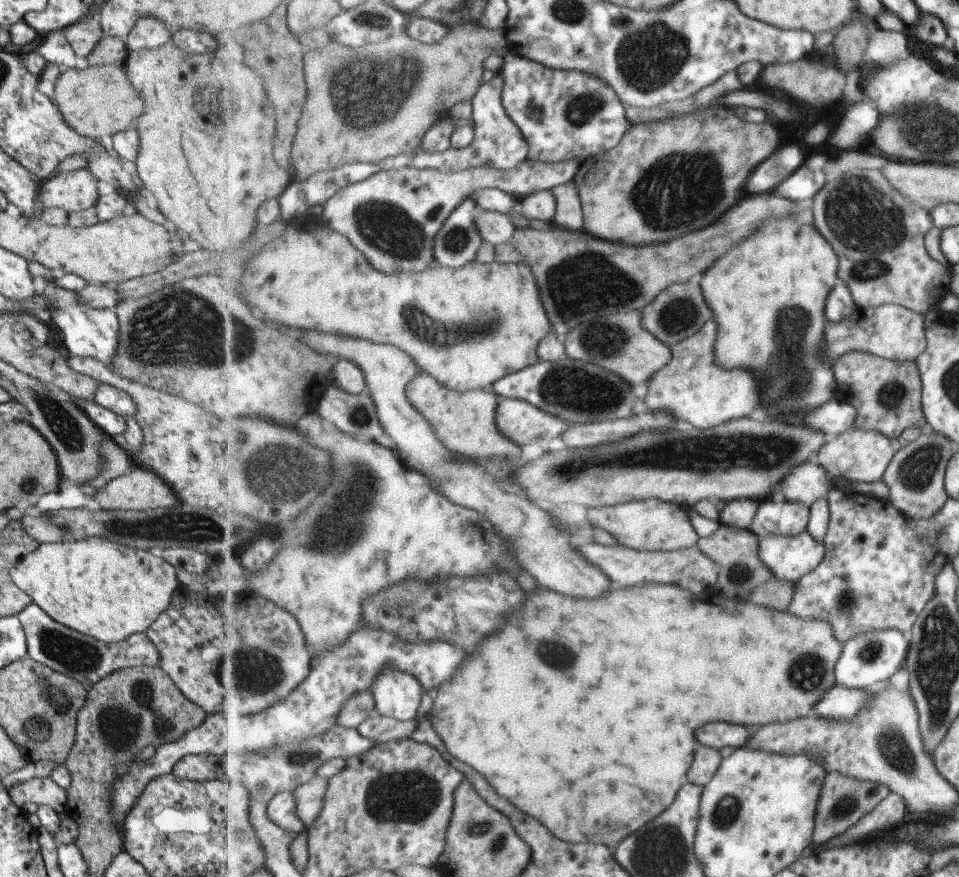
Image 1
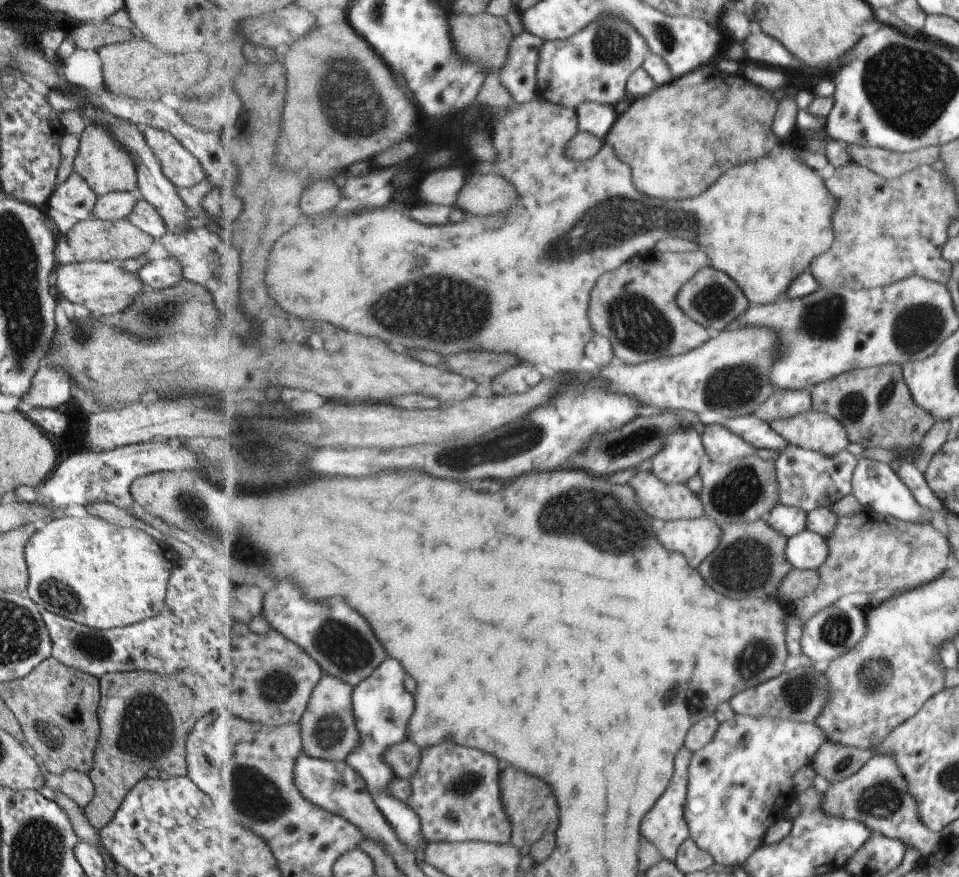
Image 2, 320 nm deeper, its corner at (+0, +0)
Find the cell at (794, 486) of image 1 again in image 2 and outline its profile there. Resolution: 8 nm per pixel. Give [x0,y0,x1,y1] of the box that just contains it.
[701,424,757,463]

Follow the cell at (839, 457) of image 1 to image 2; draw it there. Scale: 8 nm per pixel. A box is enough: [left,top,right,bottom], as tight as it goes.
[769,410,850,455]

